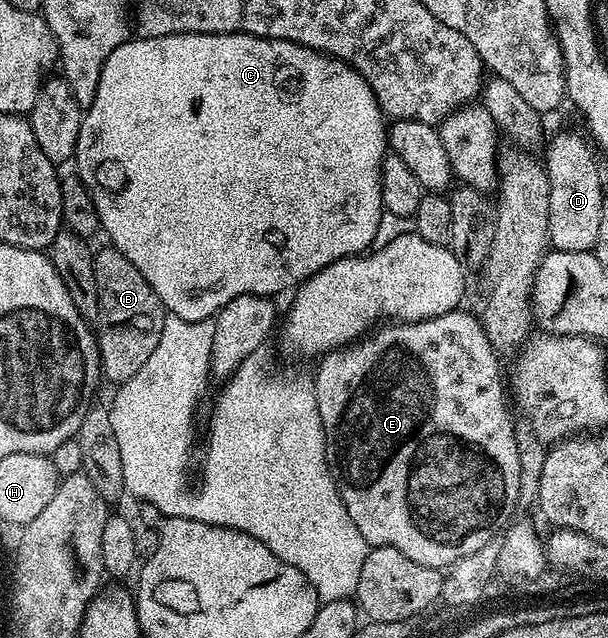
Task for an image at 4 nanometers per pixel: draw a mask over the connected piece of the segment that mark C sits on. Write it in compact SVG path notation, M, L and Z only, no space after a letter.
M240 31L233 33L177 33L169 37L153 37L152 39L131 37L128 38L126 43L122 43L117 49L113 49L113 53L109 53L109 57L103 63L101 81L97 85L93 105L86 108L83 116L79 145L73 163L74 166L79 166L77 168L78 177L85 185L85 189L89 189L89 193L93 197L93 205L97 205L99 225L102 234L105 233L111 238L110 246L124 254L141 271L141 276L145 277L149 285L153 287L153 291L157 293L157 297L161 299L164 308L170 314L181 317L185 321L201 321L218 315L223 306L229 301L233 301L233 297L241 297L242 295L279 297L282 291L288 290L287 292L290 292L309 277L313 277L313 273L325 269L333 261L366 252L374 244L375 234L381 225L381 217L385 213L381 201L381 169L383 168L383 160L389 151L387 142L389 127L386 122L384 124L383 122L385 122L385 116L383 110L379 108L377 97L373 93L373 89L369 89L365 77L361 77L359 71L354 71L352 67L339 59L322 55L320 51L314 51L300 43L285 41L284 39L266 39L260 35L246 35Z

